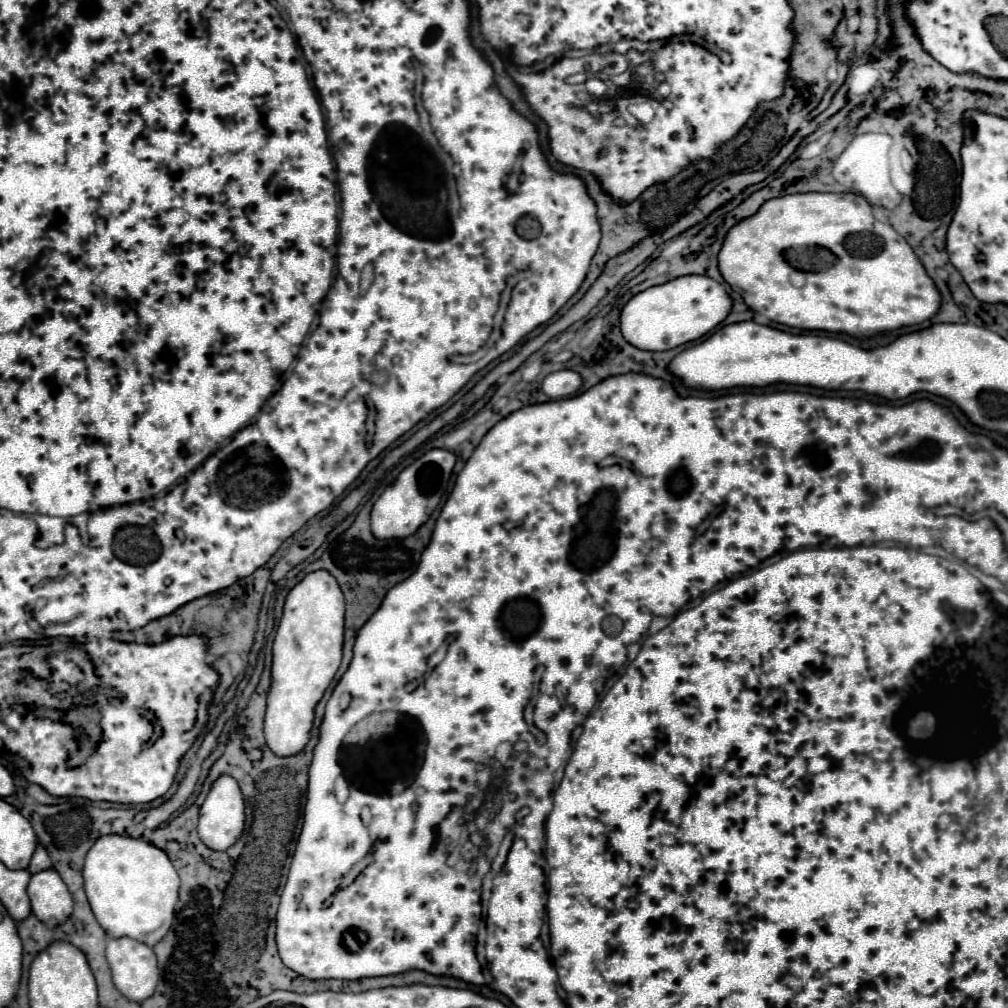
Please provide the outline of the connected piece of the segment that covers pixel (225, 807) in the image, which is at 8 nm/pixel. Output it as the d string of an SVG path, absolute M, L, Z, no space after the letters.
M221 776L213 784L209 796L205 798L205 802L201 806L199 838L211 850L227 850L239 840L239 834L243 834L243 826L245 826L243 818L245 818L245 802L243 802L243 796L241 796L237 780L231 778L231 776Z

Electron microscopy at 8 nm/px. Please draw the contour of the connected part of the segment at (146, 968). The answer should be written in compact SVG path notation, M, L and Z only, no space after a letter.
M109 938L107 962L115 988L131 1002L151 998L159 980L155 952L131 938Z

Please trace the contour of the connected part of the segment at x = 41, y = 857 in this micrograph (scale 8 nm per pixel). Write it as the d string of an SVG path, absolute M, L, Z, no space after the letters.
M37 846L35 854L31 858L31 864L29 864L29 872L37 874L37 872L43 872L43 870L49 870L49 868L51 868L49 854L43 850L43 846Z

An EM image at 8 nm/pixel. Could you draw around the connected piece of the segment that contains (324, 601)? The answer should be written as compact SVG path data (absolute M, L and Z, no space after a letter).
M327 570L307 574L285 600L283 618L273 642L273 682L265 714L267 746L281 758L299 754L309 742L315 706L333 682L343 658L343 618L343 592Z

